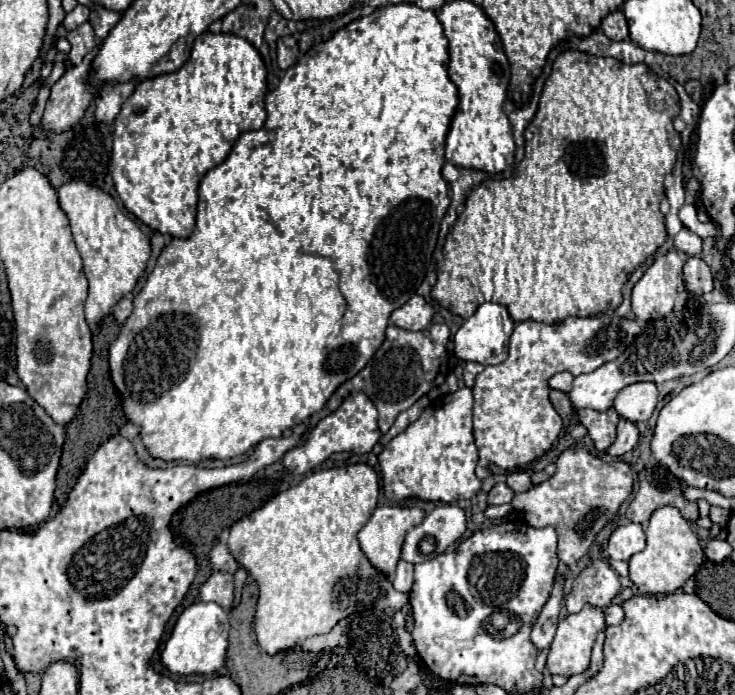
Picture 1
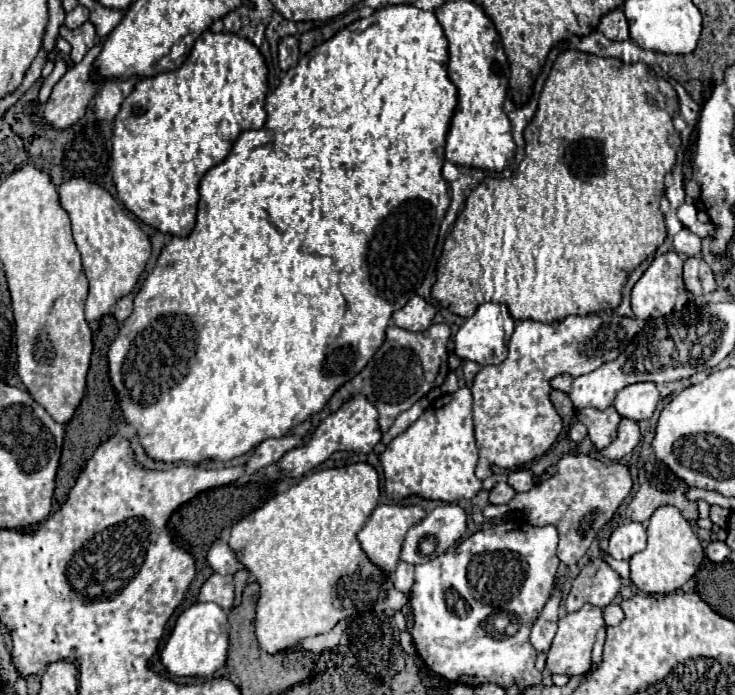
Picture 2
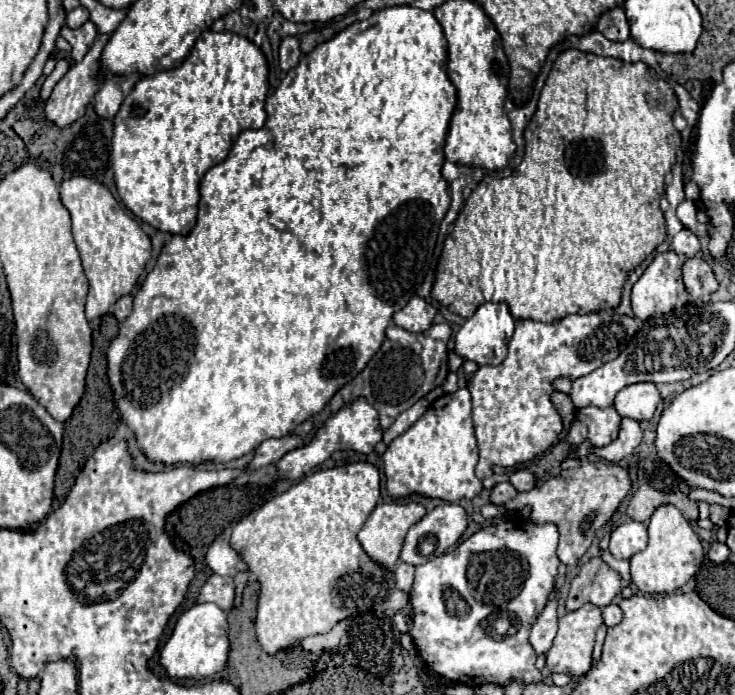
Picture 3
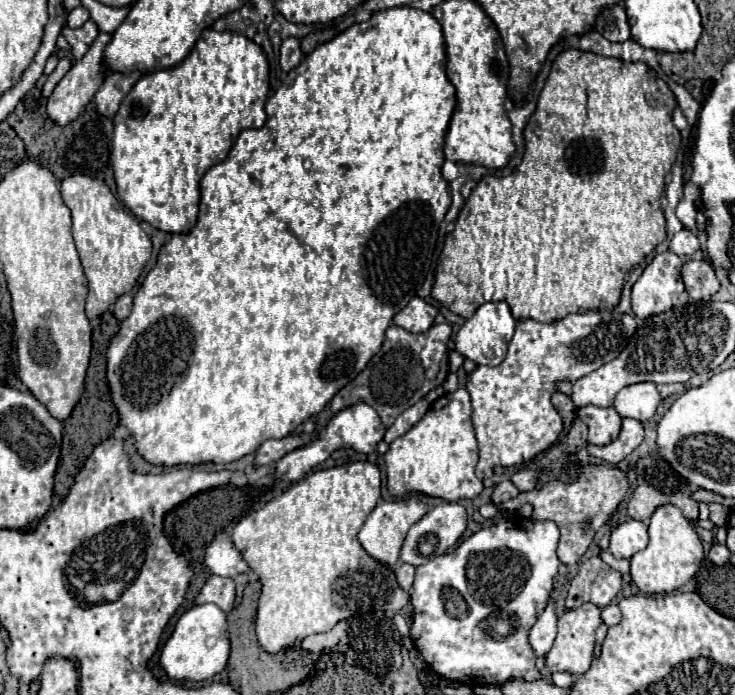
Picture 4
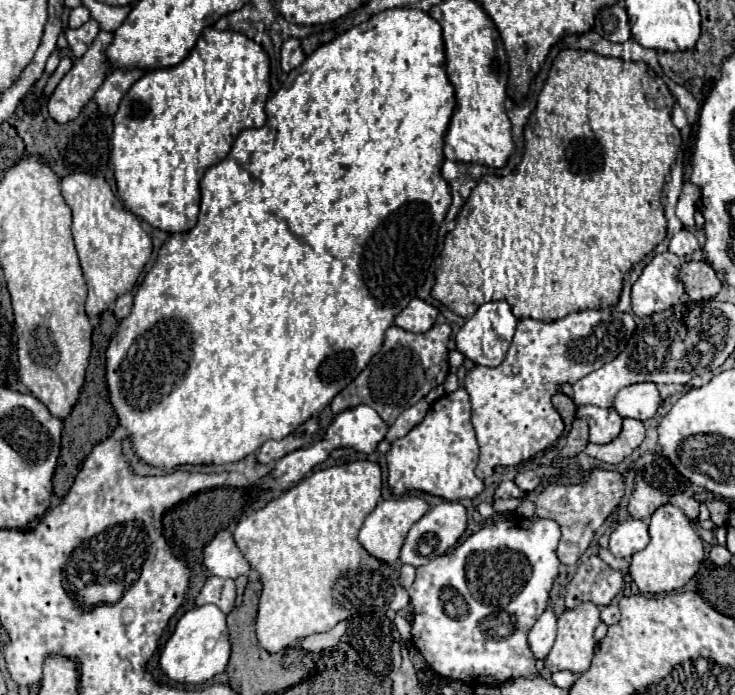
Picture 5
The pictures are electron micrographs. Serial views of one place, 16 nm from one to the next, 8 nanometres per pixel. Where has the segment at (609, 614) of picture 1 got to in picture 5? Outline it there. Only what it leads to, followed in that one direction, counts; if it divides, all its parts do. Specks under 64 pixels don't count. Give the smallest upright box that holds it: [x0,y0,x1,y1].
[600,604,620,626]

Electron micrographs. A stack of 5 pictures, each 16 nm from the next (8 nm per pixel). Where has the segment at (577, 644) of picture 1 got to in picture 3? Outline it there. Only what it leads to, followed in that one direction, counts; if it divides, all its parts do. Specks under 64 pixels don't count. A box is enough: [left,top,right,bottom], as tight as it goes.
[546,604,604,676]

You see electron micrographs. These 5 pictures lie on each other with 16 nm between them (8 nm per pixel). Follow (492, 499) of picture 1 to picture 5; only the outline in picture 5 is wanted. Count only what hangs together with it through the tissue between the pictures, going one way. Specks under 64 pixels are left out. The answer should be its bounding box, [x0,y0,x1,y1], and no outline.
[494,480,522,500]

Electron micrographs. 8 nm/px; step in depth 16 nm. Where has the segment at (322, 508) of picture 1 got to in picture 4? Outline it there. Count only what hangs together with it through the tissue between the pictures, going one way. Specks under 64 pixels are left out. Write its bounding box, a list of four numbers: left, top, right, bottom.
[232,462,408,654]

